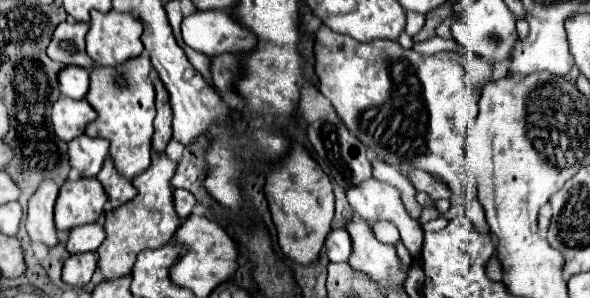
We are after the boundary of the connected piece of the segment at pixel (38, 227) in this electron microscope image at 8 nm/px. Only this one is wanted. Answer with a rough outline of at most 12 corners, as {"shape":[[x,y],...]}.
{"shape":[[43,180],[29,200],[31,242],[57,246],[53,206],[59,186]]}

